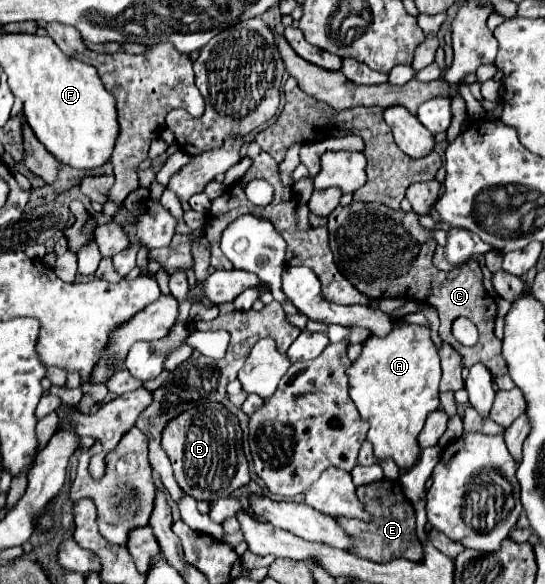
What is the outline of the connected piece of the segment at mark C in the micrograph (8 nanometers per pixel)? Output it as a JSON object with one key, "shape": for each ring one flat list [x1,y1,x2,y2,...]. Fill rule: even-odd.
{"shape":[[352,201,346,207,336,207,328,215,330,247,340,273,366,297,386,299,404,297,410,301,426,301,440,315,440,337,450,343,462,357,464,367,472,367,484,361,494,375,504,375,508,371,502,357,502,341,494,335,496,301,488,295,482,285,482,269,478,261,472,265,464,263,454,271,440,271,432,265,432,255,436,249,436,239,432,231,424,229,414,211,394,211,382,203,362,203],[458,317,468,317,480,331,480,341,474,347,464,347,452,337,452,323]]}

